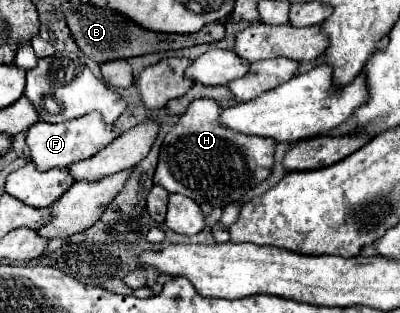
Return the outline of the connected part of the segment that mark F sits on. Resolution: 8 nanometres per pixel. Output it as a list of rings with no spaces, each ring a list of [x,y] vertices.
[[[90,112],[78,120],[64,122],[64,124],[50,124],[50,122],[36,122],[26,136],[26,144],[32,152],[32,162],[40,170],[50,168],[66,168],[74,162],[92,158],[98,154],[106,144],[110,144],[116,138],[114,126],[106,124],[100,116],[100,112]]]

